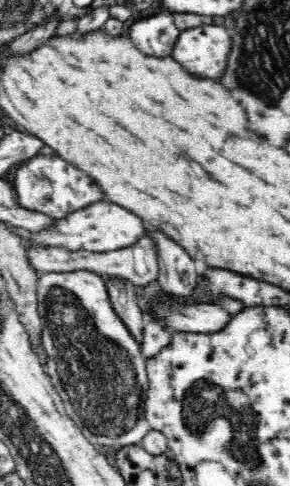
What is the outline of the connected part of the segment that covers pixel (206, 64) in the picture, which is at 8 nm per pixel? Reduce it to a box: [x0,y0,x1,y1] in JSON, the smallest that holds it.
[173,26,233,80]

